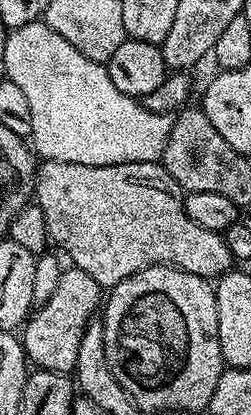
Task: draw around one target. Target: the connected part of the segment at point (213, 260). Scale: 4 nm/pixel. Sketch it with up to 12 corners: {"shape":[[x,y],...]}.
{"shape":[[44,161],[49,240],[101,288],[233,270],[159,162]]}

